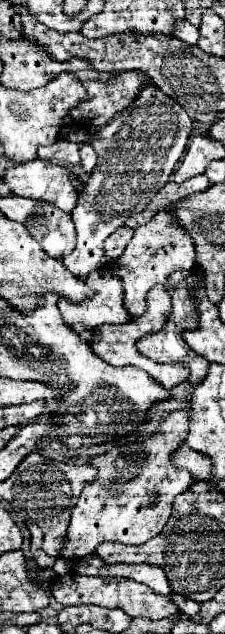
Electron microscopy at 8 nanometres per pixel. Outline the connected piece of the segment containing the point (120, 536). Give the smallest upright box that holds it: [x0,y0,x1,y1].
[60,408,194,562]

